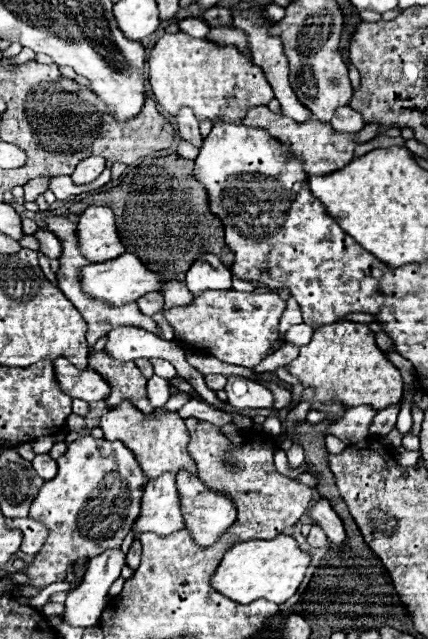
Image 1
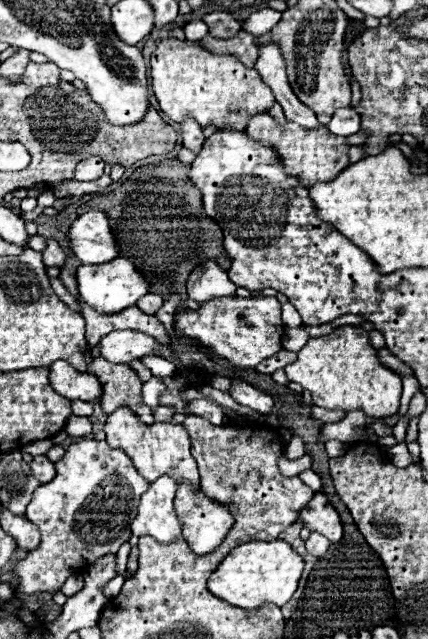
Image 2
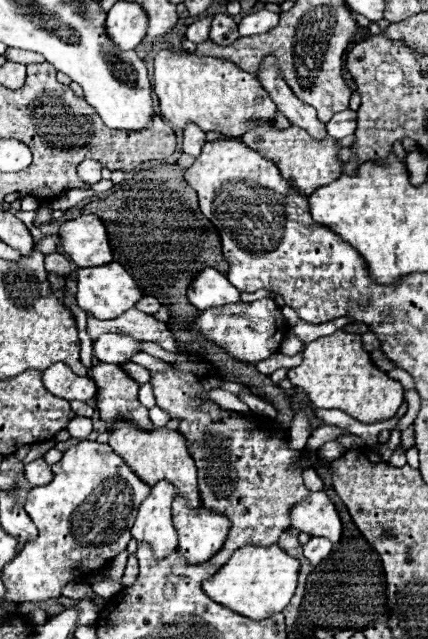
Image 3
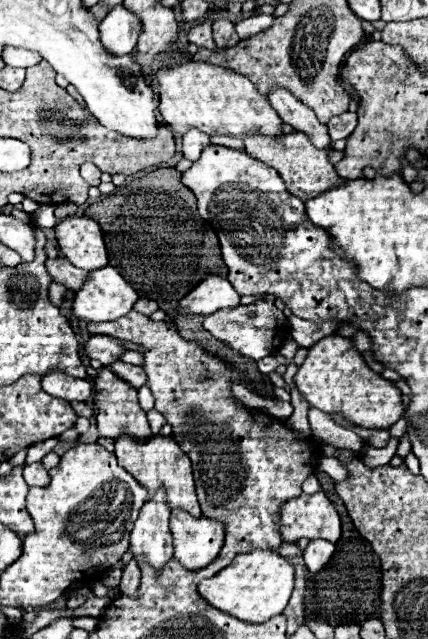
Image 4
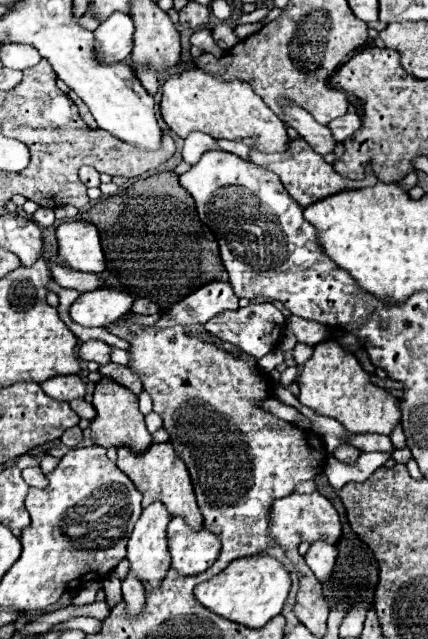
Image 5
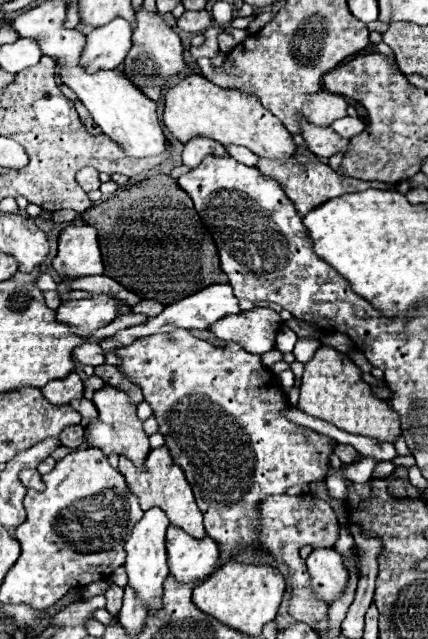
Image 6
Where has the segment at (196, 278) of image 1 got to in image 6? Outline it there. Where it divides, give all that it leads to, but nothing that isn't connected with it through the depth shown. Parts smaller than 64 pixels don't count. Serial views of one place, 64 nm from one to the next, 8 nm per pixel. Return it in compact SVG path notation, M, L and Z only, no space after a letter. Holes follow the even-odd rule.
M214 284L210 288L204 288L202 292L196 292L194 296L188 296L186 300L178 300L170 306L164 308L164 312L160 312L158 316L150 318L146 324L140 324L140 326L132 326L132 328L126 328L126 330L120 330L112 336L112 340L108 342L100 342L102 348L108 352L112 348L120 348L120 346L130 346L134 340L138 338L144 338L144 336L150 336L150 334L166 334L166 332L172 332L176 328L200 328L200 330L206 330L210 328L216 320L220 320L222 316L228 316L228 314L238 314L240 308L238 308L238 298L232 294L232 288L230 284Z

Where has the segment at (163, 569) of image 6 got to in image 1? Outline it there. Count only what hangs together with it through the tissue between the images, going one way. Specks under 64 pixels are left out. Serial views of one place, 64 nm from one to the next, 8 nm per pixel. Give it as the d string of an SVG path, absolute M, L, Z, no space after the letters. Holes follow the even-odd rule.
M164 472L162 476L150 480L144 488L142 512L136 522L136 532L168 536L180 528L184 528L184 518L180 510L176 474Z

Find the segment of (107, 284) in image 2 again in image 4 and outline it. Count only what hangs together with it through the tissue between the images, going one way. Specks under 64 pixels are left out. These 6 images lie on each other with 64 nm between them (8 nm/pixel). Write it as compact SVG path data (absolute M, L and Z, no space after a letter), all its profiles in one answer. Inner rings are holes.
M98 268L88 274L76 292L74 316L86 322L112 322L126 316L136 300L138 294L130 282L122 278L118 268Z

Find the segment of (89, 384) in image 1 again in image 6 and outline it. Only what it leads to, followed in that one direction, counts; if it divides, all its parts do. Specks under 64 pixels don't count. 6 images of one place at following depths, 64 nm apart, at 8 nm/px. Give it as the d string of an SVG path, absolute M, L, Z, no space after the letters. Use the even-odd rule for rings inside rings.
M68 374L66 378L48 382L42 388L44 398L50 400L52 404L56 404L56 406L70 404L72 400L80 400L82 392L84 392L84 384L82 384L82 380L80 380L78 374Z

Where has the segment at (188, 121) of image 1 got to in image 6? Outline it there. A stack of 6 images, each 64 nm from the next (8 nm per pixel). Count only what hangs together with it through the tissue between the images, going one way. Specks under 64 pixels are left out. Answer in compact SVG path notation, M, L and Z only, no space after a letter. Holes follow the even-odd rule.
M194 136L192 140L188 140L184 144L184 152L182 152L182 160L186 166L190 168L196 168L204 156L208 154L216 154L216 156L226 156L228 152L224 150L222 144L214 142L214 140L208 140L204 136Z

